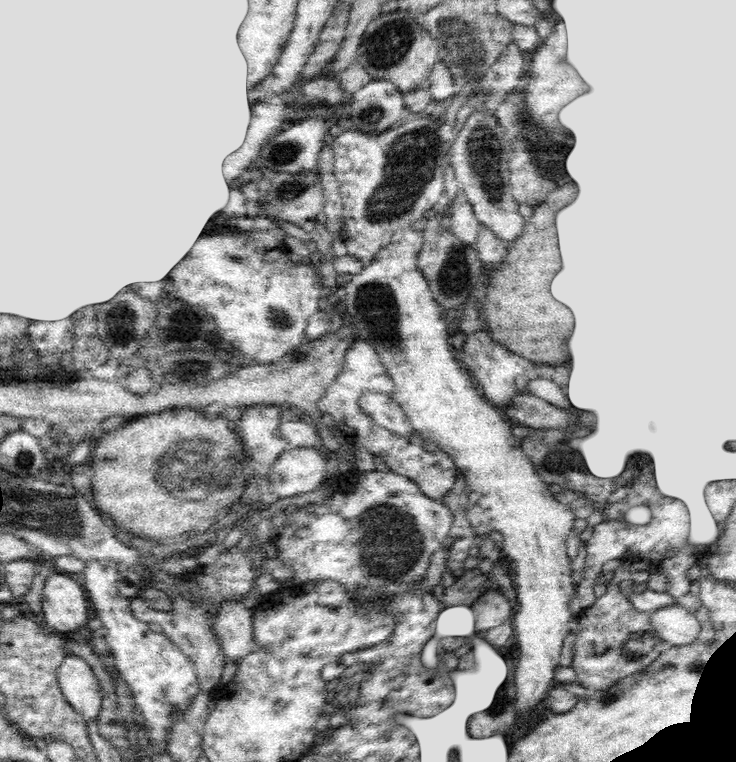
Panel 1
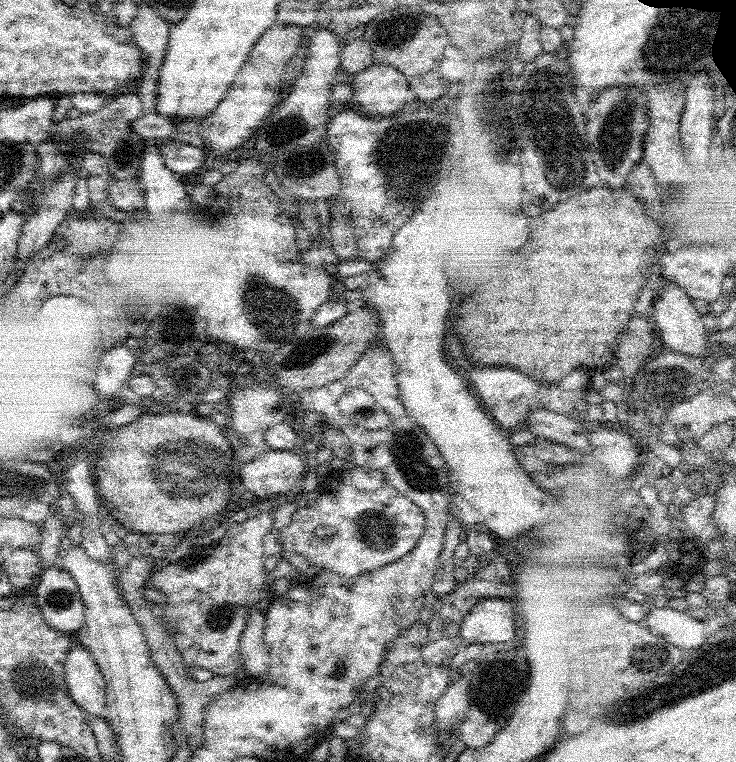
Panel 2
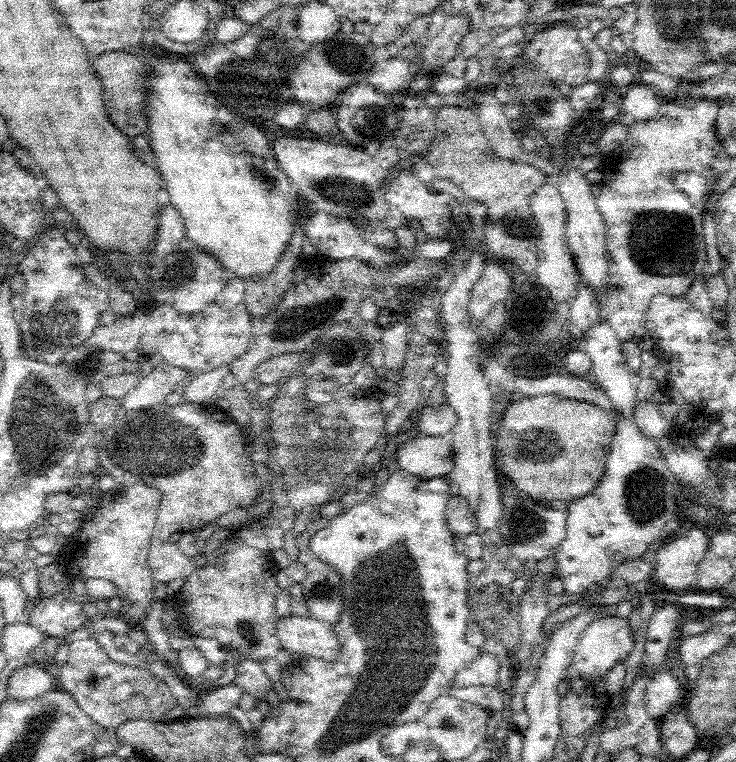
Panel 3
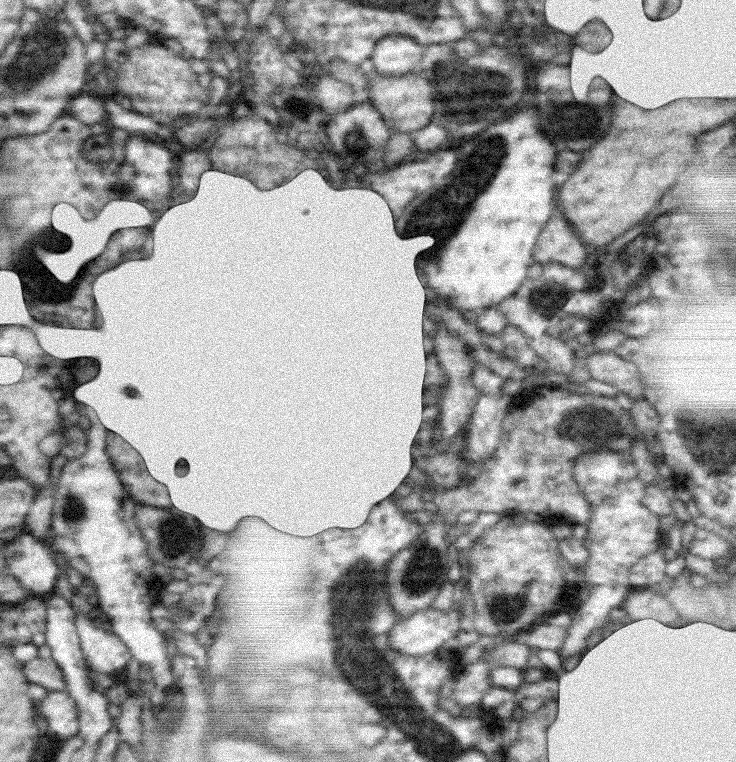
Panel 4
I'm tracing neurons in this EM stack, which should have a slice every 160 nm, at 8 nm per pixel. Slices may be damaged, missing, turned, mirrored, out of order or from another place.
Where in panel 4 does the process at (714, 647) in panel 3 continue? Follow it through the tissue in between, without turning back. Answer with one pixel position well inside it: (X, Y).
(46, 672)

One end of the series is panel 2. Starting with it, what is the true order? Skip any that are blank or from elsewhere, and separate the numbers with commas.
2, 1, 3, 4

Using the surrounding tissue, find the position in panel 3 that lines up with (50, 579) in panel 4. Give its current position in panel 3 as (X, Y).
(670, 565)

